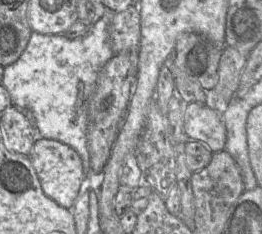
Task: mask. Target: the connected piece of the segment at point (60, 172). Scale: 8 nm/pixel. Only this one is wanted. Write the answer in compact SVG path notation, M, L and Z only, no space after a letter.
M40 138L34 141L29 158L44 194L60 206L70 209L86 177L79 154L72 147L60 141Z

